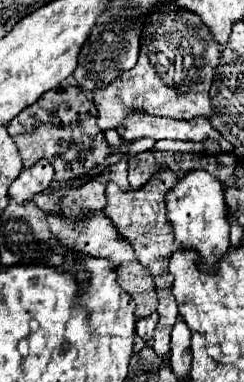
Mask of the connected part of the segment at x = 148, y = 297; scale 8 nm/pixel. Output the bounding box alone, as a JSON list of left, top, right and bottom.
[117,260,157,318]

